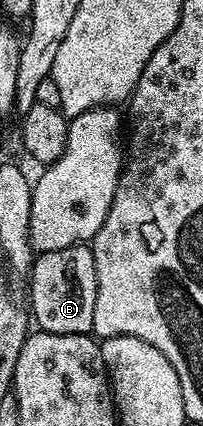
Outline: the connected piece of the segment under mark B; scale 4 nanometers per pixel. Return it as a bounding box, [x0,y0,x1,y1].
[28,244,96,336]

